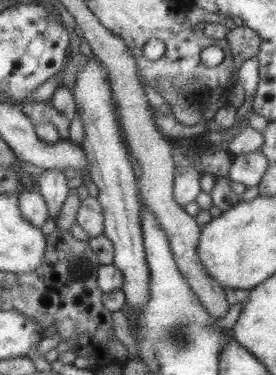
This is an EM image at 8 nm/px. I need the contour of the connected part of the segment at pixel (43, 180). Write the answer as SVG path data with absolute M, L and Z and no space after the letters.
M50 168L36 178L37 189L46 205L47 218L53 221L56 220L70 190L66 187L67 180L62 175L62 171L57 168Z

